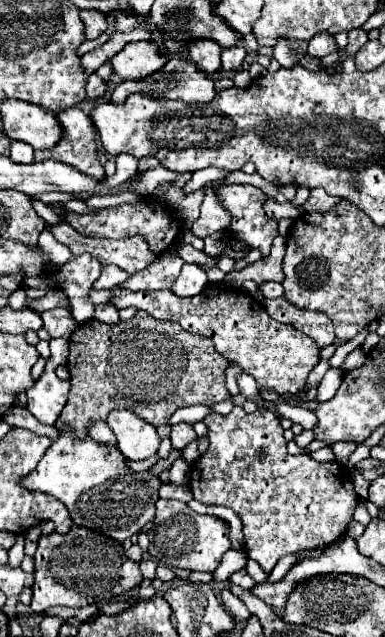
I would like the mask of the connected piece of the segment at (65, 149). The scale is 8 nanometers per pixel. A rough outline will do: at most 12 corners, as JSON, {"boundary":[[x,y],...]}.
{"boundary":[[78,108],[58,112],[64,136],[34,160],[58,160],[104,176],[96,126]]}

